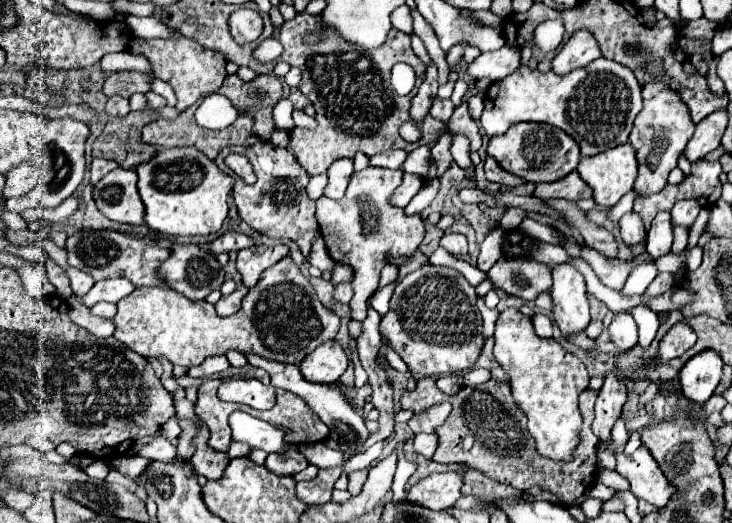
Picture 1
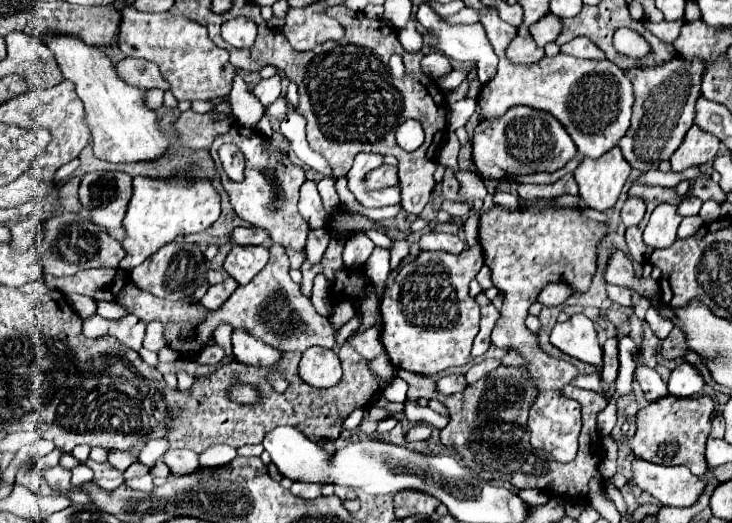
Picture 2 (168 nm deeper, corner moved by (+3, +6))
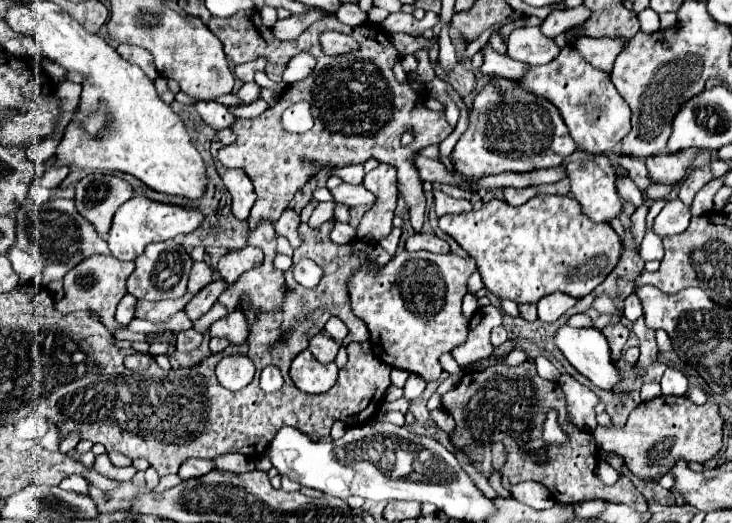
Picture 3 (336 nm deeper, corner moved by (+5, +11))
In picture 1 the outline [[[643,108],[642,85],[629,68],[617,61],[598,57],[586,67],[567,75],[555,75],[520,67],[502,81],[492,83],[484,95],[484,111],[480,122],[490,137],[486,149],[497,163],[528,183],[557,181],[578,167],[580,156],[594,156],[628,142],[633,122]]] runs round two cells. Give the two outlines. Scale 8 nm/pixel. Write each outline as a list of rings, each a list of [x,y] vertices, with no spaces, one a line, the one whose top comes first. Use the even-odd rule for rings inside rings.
[[[602,56],[591,61],[586,67],[575,69],[563,76],[555,75],[550,70],[548,73],[540,73],[528,66],[518,68],[502,81],[492,83],[488,87],[484,95],[484,111],[480,122],[484,133],[490,138],[502,135],[516,123],[535,122],[552,125],[565,131],[577,142],[580,156],[590,157],[628,142],[633,122],[642,108],[642,85],[637,82],[634,73],[627,66]]]
[[[516,123],[502,135],[490,138],[488,142],[486,153],[492,155],[505,171],[533,184],[566,177],[576,170],[580,160],[577,142],[565,131],[544,123]]]

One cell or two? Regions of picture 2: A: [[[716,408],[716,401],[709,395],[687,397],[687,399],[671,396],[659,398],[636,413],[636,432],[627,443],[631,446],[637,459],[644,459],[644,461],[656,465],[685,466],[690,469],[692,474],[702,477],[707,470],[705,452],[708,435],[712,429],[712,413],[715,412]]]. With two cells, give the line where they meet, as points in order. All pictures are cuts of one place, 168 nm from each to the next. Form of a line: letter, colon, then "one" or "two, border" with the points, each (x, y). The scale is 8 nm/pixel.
A: one

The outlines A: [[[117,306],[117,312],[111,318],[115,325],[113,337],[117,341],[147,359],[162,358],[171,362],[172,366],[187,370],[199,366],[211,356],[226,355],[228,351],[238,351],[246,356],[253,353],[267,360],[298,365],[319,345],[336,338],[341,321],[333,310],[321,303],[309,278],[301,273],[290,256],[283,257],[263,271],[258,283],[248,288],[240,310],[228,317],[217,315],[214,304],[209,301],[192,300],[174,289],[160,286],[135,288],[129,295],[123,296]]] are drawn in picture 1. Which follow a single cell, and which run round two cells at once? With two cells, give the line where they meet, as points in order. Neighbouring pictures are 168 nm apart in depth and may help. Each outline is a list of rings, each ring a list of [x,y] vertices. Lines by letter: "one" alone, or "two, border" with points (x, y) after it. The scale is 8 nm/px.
A: one

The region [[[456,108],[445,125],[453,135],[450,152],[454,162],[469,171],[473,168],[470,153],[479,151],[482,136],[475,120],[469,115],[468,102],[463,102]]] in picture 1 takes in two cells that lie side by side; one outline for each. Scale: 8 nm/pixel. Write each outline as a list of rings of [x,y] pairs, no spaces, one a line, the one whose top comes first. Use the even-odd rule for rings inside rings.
[[[463,102],[456,108],[445,126],[447,126],[452,133],[465,135],[470,141],[471,153],[475,153],[475,151],[479,151],[482,143],[482,136],[480,135],[478,125],[475,120],[471,118],[471,115],[469,115],[468,102]]]
[[[452,133],[452,145],[450,152],[452,154],[454,162],[465,170],[471,170],[473,168],[472,160],[470,159],[471,144],[469,139],[465,135],[460,133]]]

